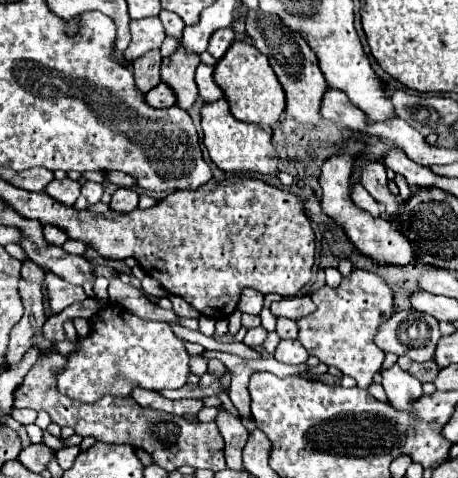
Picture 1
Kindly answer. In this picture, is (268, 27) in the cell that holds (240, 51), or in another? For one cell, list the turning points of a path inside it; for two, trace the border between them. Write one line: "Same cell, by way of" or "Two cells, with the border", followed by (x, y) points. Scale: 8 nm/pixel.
Two cells, with the border (249, 40), (252, 41), (253, 46), (259, 52), (265, 54), (270, 60), (269, 64), (271, 64), (271, 68), (275, 71), (283, 87)

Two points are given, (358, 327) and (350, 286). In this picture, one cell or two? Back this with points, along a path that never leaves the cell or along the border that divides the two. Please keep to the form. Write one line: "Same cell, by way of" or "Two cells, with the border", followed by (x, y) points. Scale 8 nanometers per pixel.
Same cell, by way of (358, 301)

